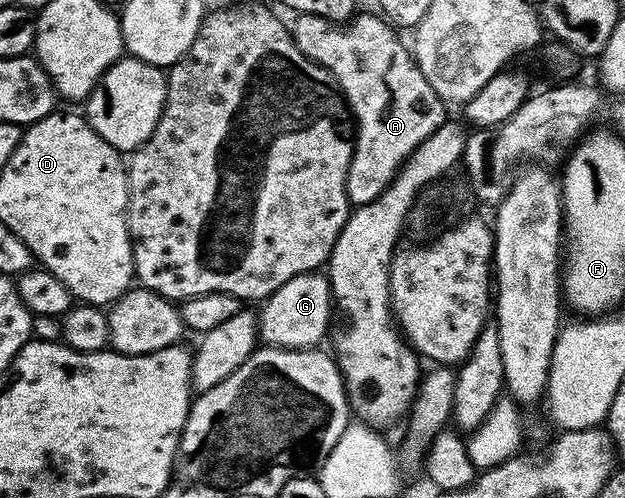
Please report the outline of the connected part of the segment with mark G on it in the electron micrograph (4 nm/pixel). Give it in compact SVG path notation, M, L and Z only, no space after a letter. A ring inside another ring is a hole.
M315 271L296 275L284 283L272 296L265 298L266 306L258 313L258 335L261 344L275 349L309 349L331 328L332 294L330 279L325 272Z

